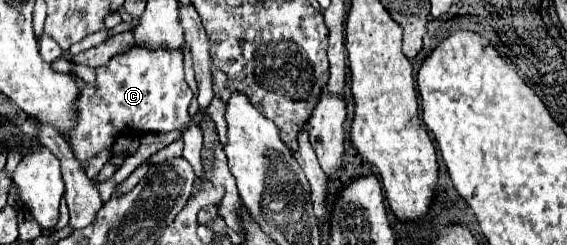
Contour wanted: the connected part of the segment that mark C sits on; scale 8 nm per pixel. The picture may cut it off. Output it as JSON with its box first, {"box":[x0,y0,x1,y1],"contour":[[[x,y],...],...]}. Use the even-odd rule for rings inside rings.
{"box":[69,46,193,160],"contour":[[[133,46],[129,52],[115,56],[107,66],[97,68],[97,88],[87,86],[79,94],[79,124],[69,138],[77,160],[91,160],[101,148],[113,144],[113,136],[121,130],[137,130],[137,132],[171,132],[187,126],[189,102],[193,92],[185,84],[183,78],[183,54],[181,50],[147,50],[141,46]]]}

